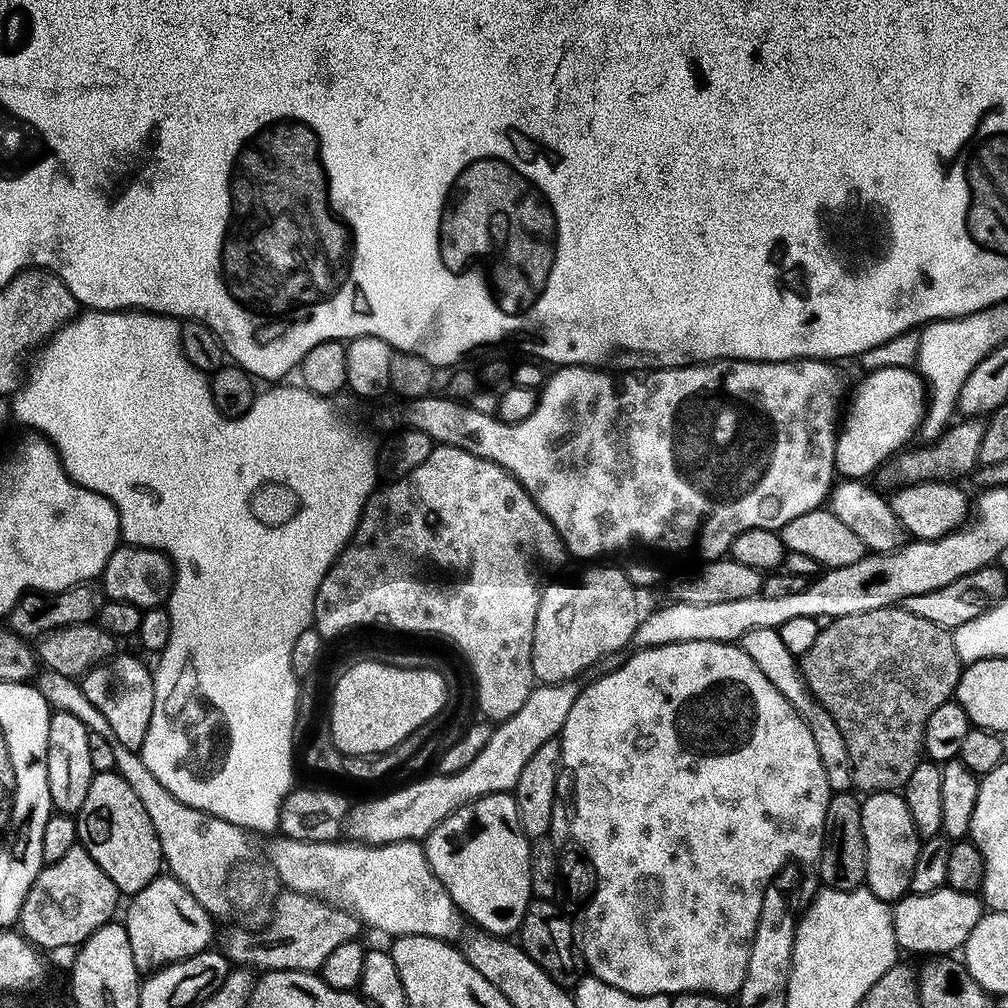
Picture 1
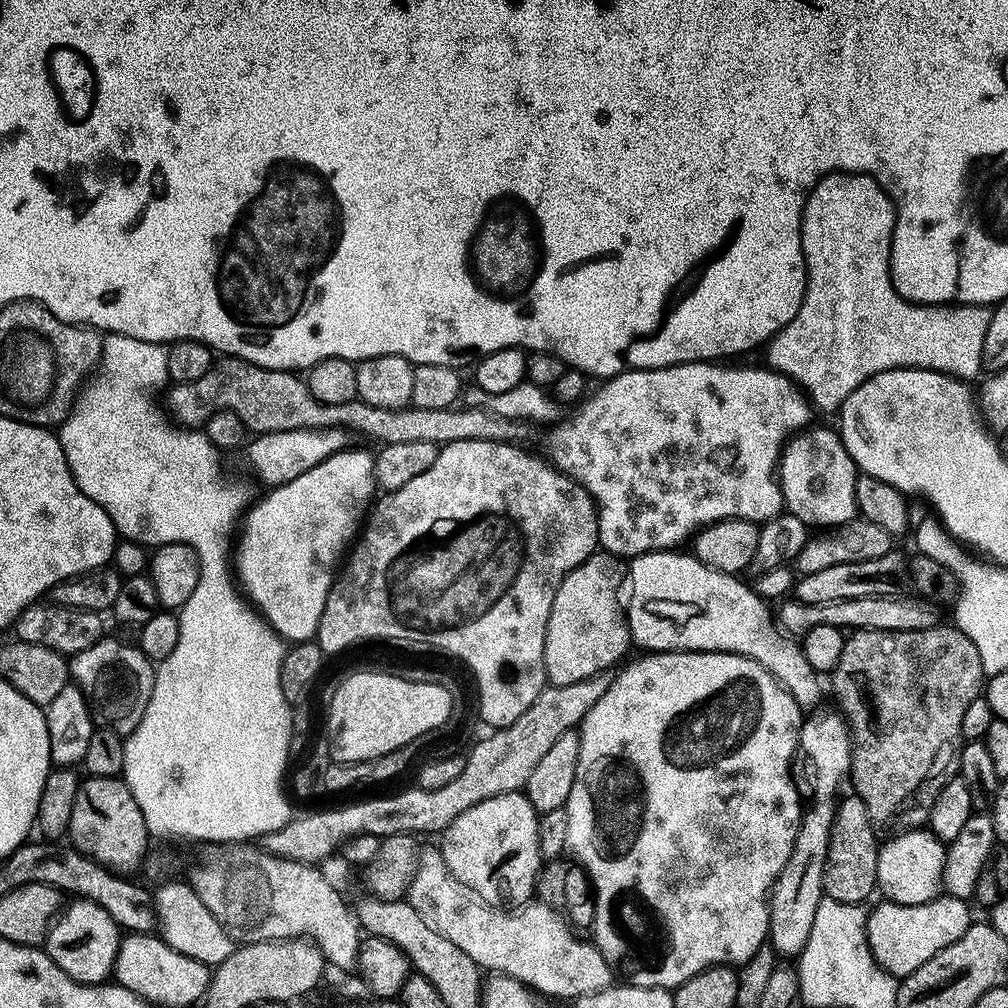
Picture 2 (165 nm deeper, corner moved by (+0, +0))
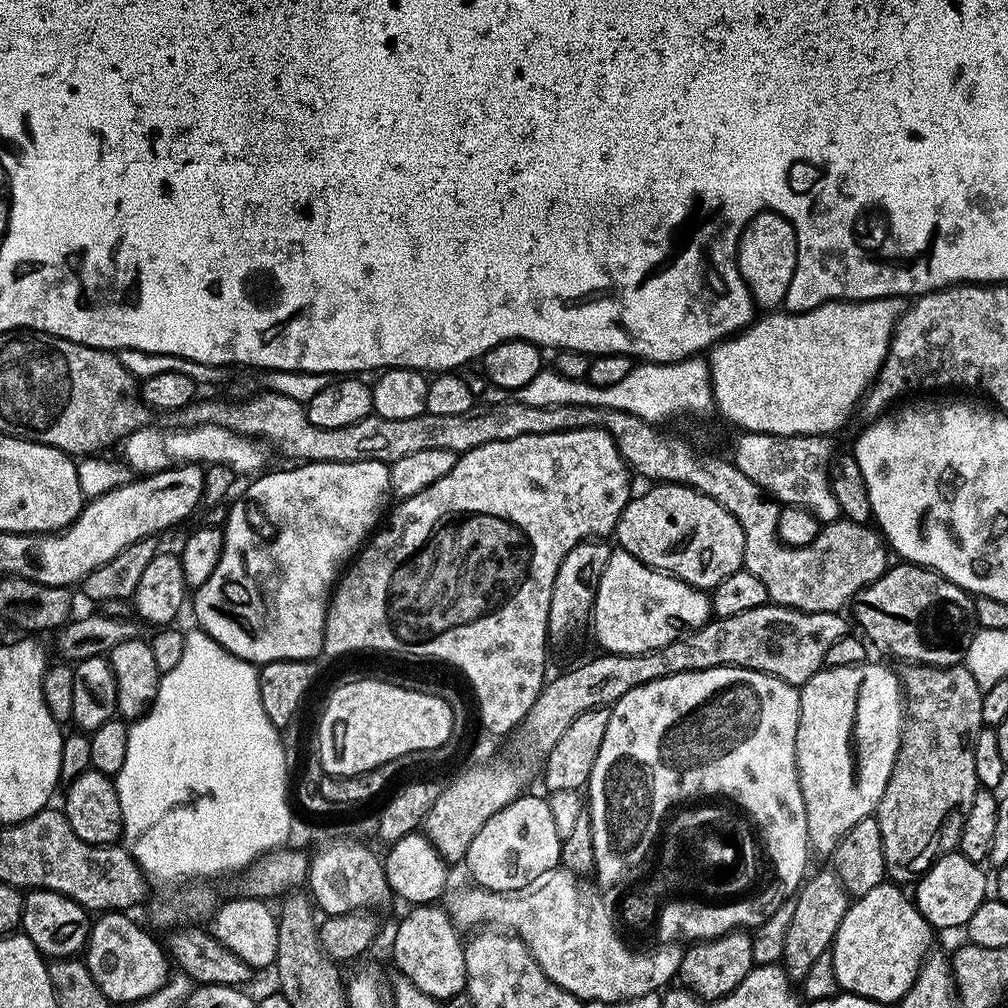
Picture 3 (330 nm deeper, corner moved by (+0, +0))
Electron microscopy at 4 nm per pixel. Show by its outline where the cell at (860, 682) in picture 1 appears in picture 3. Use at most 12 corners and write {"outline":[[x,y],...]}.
{"outline":[[963,663],[908,664],[898,757],[874,813],[885,865],[978,795],[984,693]]}

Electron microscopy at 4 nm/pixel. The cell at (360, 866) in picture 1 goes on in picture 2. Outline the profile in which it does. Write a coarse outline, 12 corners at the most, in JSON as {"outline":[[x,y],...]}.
{"outline":[[423,849],[406,899],[481,970],[572,1002],[613,983],[561,913],[509,910]]}

